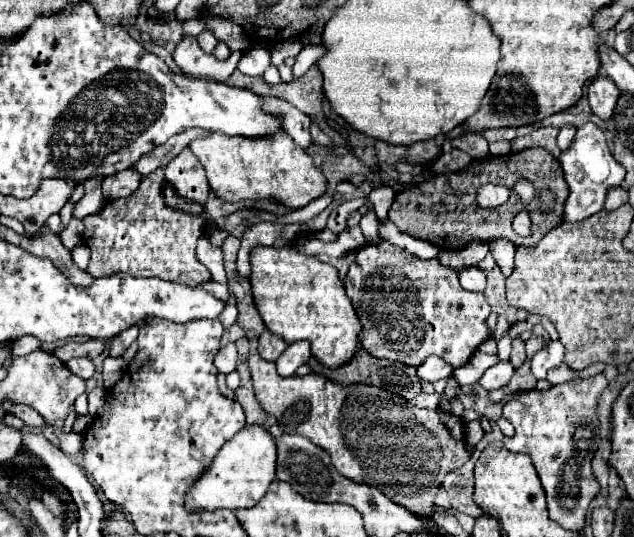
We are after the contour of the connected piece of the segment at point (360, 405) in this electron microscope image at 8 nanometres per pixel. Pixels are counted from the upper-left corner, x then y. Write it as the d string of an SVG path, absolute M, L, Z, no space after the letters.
M227 236L221 250L225 254L225 272L229 278L229 286L235 292L237 304L239 304L237 324L245 330L245 336L251 342L251 352L249 352L247 362L251 368L251 380L253 380L255 396L261 402L261 406L265 408L265 412L273 414L277 418L277 424L281 426L283 432L305 436L313 444L321 446L331 456L337 472L343 474L345 478L349 478L353 482L363 482L369 486L379 486L385 490L385 494L393 502L399 502L409 512L413 512L417 516L429 516L433 512L435 494L437 494L437 488L441 486L443 478L451 470L461 468L471 458L469 452L465 450L465 444L463 444L463 420L453 416L453 414L445 414L439 408L437 410L417 408L417 406L409 404L405 398L391 394L379 386L339 384L339 382L333 382L321 374L287 376L287 378L279 376L275 362L261 360L261 356L257 352L257 338L265 330L265 324L263 324L263 320L261 320L261 316L253 304L249 280L239 276L235 270L235 256L239 250L239 238Z

